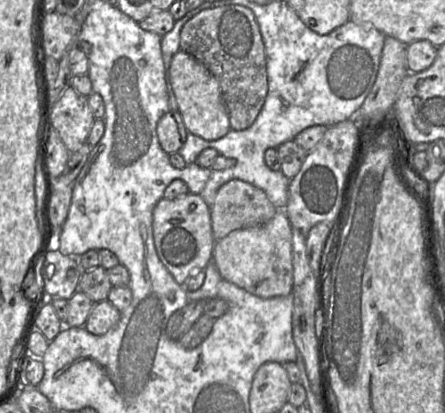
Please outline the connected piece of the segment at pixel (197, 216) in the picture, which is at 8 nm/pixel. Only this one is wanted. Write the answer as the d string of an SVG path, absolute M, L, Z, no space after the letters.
M187 193L174 199L161 199L153 210L153 239L157 254L181 286L193 272L204 270L212 260L215 239L211 227L210 207L200 194Z

